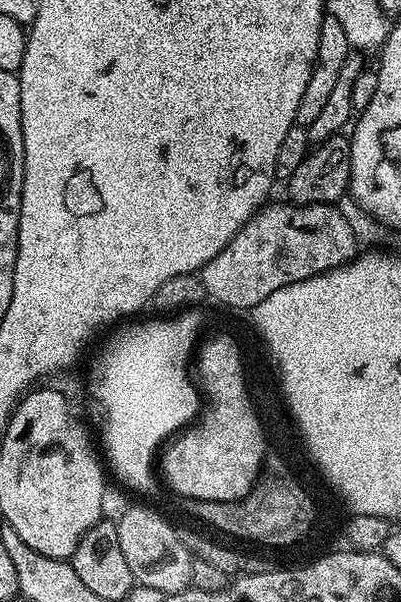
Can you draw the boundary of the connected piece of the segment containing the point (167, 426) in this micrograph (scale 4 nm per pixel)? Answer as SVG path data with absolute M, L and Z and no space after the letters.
M189 308L145 322L133 321L128 324L133 326L125 325L120 328L125 330L115 331L117 334L101 348L92 366L90 398L104 413L102 454L107 469L116 473L126 489L141 494L144 500L156 494L158 451L202 410L201 391L193 379L188 379L194 351L205 333L202 311Z

